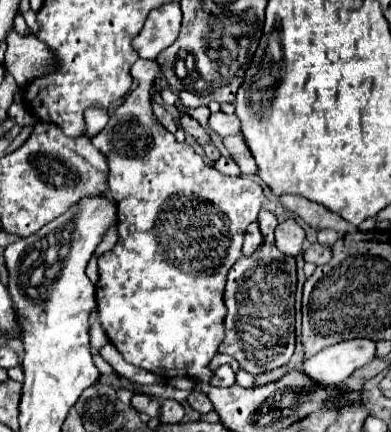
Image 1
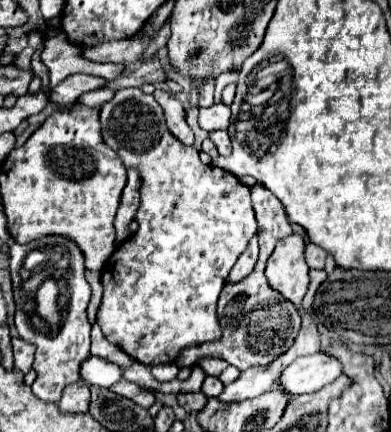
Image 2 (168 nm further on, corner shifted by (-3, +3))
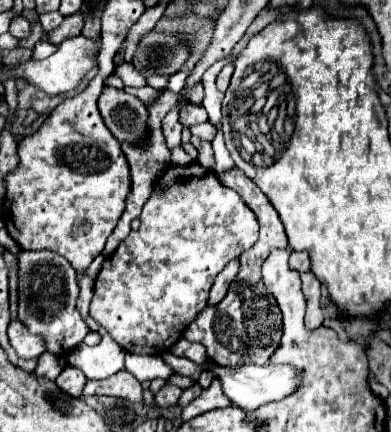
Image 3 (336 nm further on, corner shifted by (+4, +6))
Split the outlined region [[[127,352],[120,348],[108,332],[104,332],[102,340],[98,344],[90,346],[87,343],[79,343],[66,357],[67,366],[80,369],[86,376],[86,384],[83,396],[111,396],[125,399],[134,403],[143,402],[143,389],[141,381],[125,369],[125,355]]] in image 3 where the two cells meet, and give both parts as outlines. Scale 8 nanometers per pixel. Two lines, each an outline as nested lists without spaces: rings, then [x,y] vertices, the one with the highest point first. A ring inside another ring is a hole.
[[[104,332],[98,344],[90,346],[79,343],[66,357],[67,366],[80,369],[87,380],[102,380],[111,377],[125,368],[127,352],[120,348],[108,332]]]
[[[125,368],[102,380],[86,380],[83,396],[111,396],[134,403],[143,402],[141,381]]]

